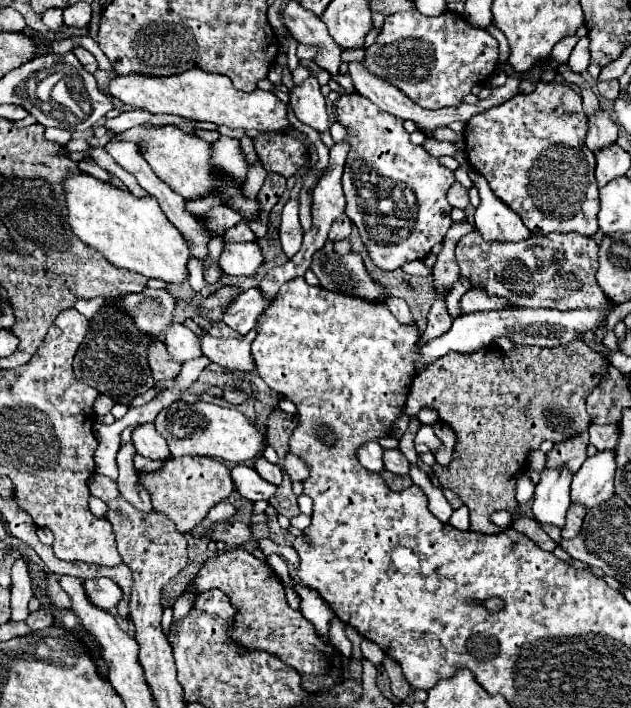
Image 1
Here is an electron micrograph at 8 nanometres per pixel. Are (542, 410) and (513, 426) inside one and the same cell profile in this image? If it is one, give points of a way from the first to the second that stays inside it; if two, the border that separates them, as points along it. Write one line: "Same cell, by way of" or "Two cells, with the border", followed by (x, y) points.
Same cell, by way of (529, 418)

